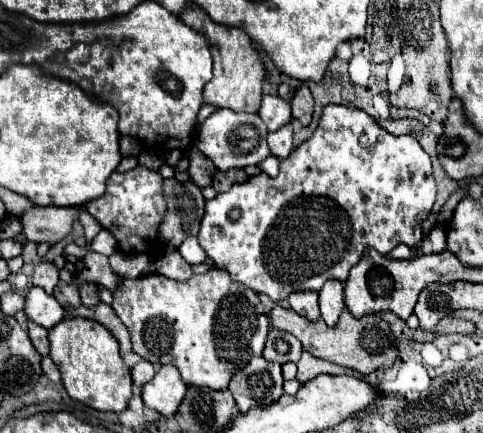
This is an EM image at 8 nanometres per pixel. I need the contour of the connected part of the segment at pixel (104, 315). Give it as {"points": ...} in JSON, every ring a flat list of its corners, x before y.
{"points":[[99,302,93,308,87,306,79,306,75,310,69,310,69,316,79,316,79,318,87,318,87,320,95,320,99,324,103,324,119,342,121,346,121,356,131,352,131,340,129,340,129,332,123,326,123,322,119,322,119,316,113,312,113,308,105,302]]}

